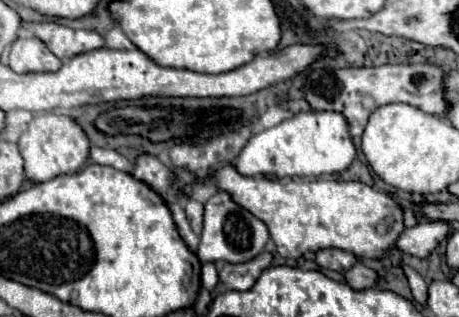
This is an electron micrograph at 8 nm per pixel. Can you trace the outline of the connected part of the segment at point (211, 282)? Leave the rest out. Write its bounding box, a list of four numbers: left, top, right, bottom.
[201,264,217,290]

